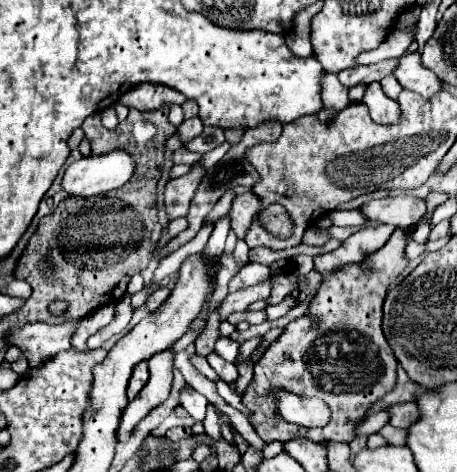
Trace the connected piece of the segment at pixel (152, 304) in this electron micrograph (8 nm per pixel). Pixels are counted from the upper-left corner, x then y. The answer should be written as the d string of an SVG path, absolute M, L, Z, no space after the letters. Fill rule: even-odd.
M160 288L158 292L154 292L152 296L150 296L150 300L148 300L148 304L146 304L146 308L150 310L150 312L154 312L154 310L158 310L162 304L164 304L164 300L168 298L168 294L170 294L170 290L168 288Z

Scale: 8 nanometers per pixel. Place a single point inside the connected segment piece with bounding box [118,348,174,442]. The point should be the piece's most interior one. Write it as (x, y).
(157, 389)

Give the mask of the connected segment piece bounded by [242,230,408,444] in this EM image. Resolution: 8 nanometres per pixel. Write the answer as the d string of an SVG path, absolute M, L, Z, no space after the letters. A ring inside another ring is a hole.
M394 230L386 246L370 254L362 264L346 264L338 272L326 274L308 312L290 322L284 334L274 340L256 362L254 380L242 396L242 402L252 412L252 424L264 442L308 438L316 442L350 444L356 438L356 426L370 406L394 390L398 362L382 332L382 302L388 286L408 264L402 256L406 242L406 230ZM272 388L322 398L330 408L330 422L324 428L288 424L278 408L272 406Z

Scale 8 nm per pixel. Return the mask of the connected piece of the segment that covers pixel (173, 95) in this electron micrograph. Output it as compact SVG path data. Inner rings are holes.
M140 84L120 98L122 106L136 108L140 112L154 112L162 106L174 106L174 104L182 106L184 102L186 98L180 96L180 92L164 86L154 86L154 84Z

